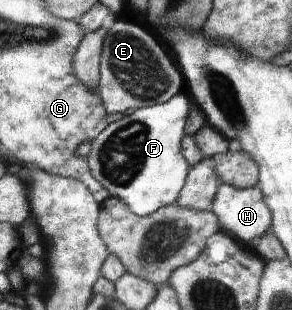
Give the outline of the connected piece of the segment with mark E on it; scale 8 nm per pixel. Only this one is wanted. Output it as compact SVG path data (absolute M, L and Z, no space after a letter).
M113 19L109 22L107 36L103 39L100 58L99 93L107 114L137 110L141 107L167 102L181 91L185 78L171 62L159 40L153 37L142 25L141 21L124 21Z

